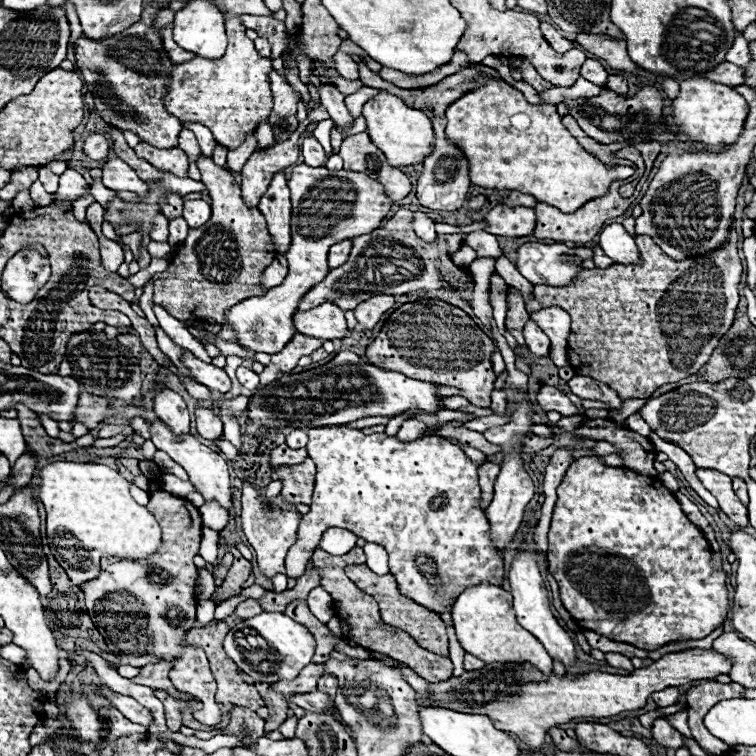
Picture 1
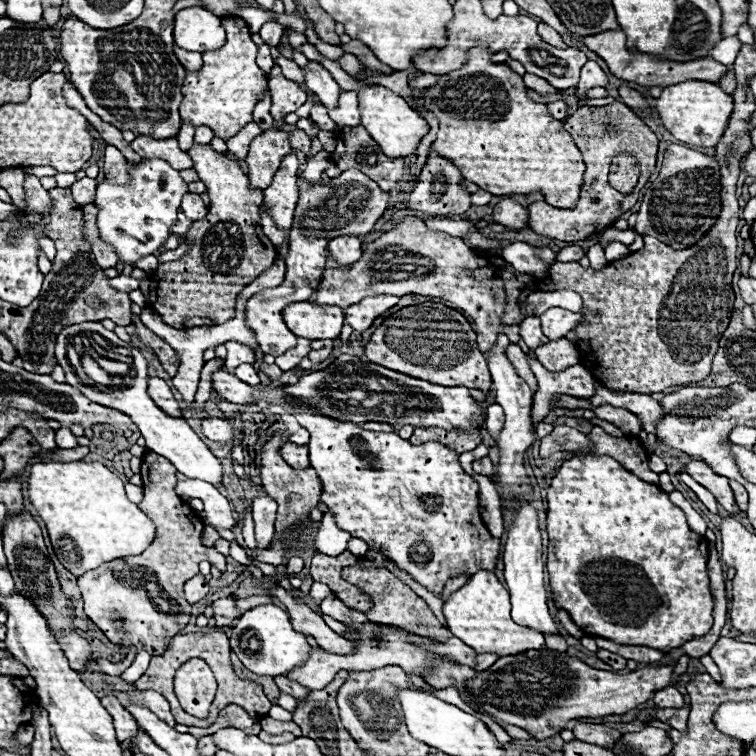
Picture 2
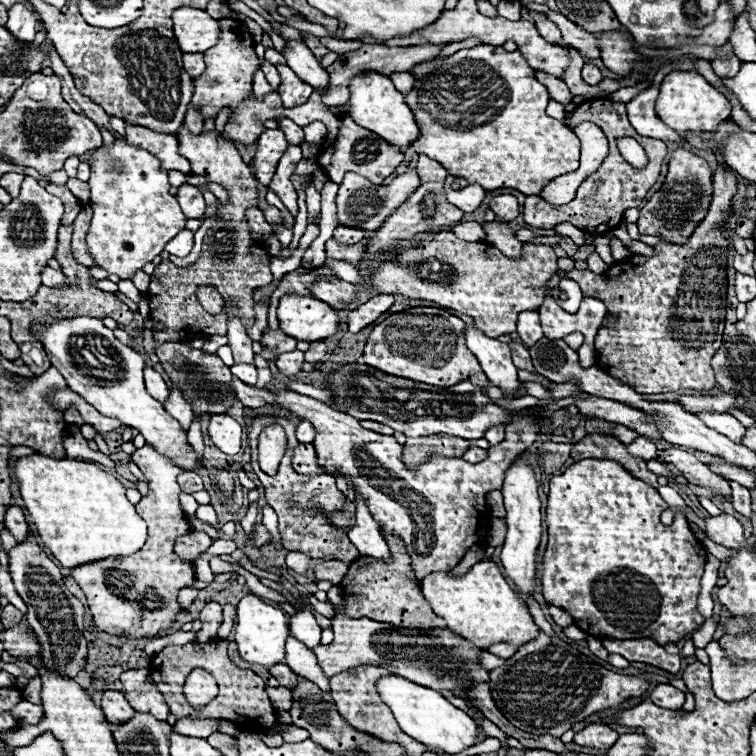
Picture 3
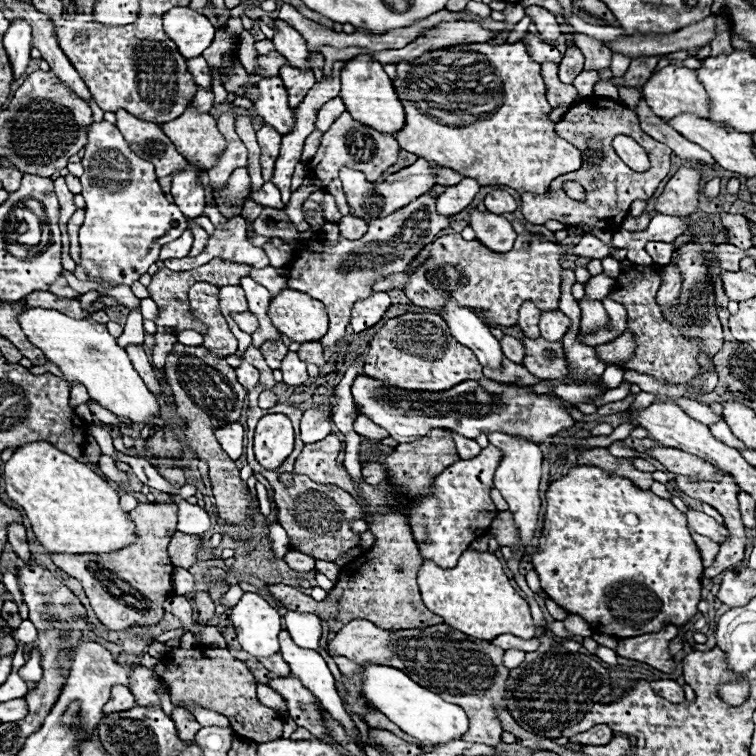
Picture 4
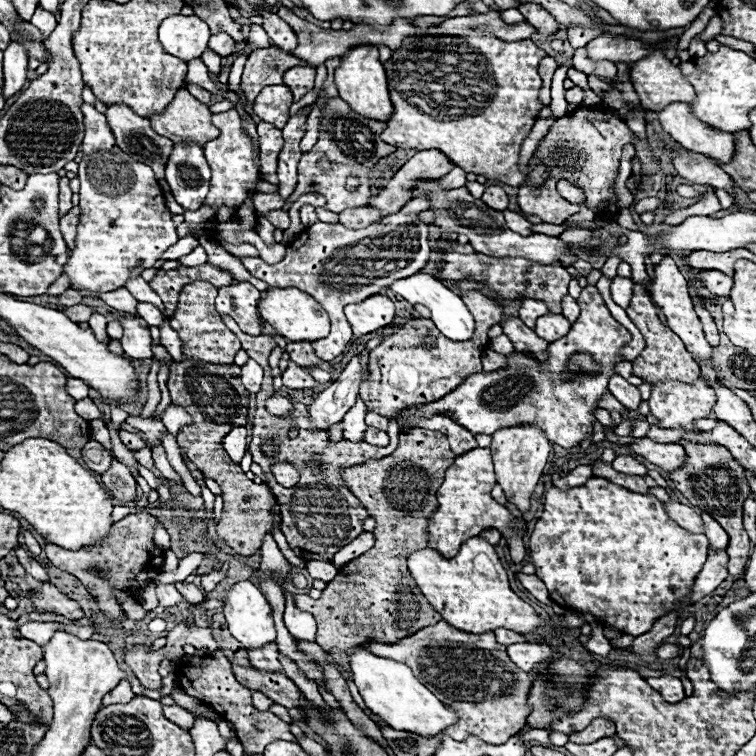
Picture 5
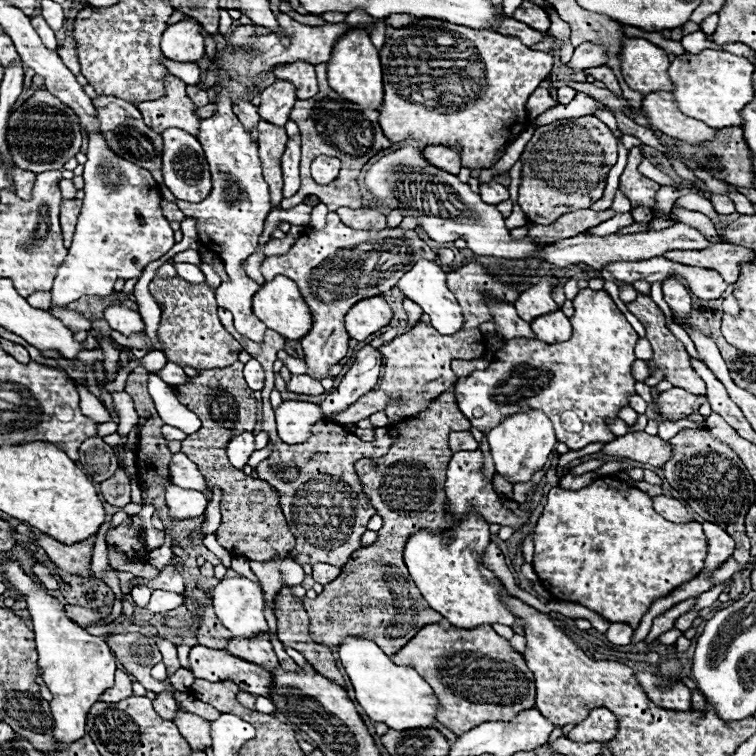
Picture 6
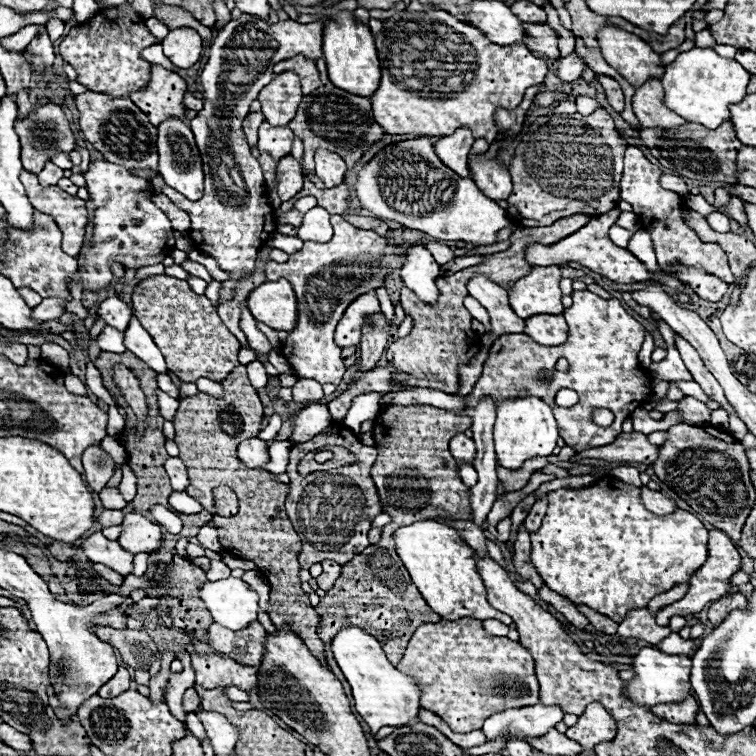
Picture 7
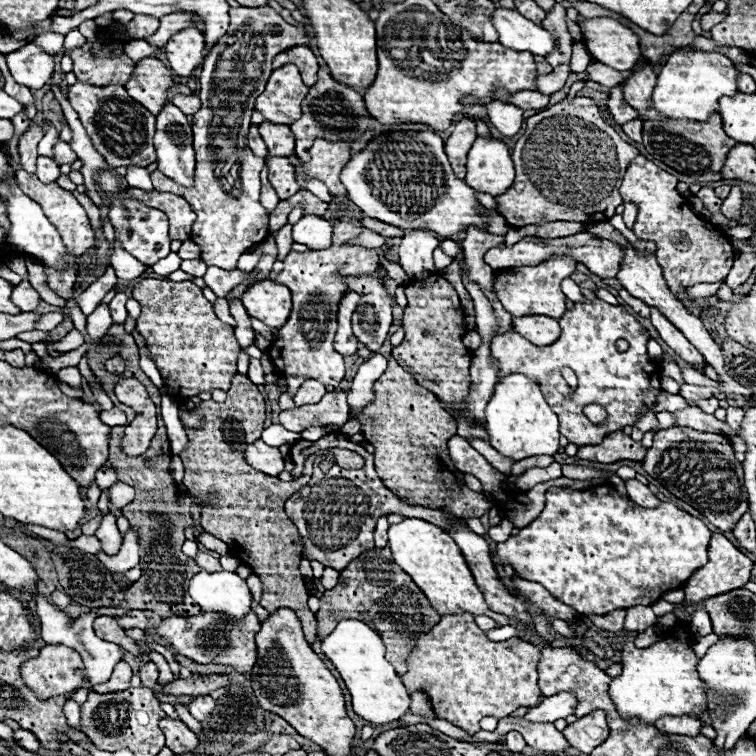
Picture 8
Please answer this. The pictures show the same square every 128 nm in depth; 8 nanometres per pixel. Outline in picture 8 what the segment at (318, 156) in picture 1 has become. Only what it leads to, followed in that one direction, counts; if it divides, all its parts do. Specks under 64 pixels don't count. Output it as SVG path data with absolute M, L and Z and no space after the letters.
M294 64L282 66L272 72L266 90L256 98L256 110L268 122L290 125L302 114L300 102L306 98L306 90L298 68Z

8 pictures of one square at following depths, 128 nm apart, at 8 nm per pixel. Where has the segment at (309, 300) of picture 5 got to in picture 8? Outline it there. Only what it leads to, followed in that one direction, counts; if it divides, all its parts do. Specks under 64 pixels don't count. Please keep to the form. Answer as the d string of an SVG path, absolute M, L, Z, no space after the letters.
M260 280L252 284L242 294L242 304L252 318L262 320L270 328L282 328L292 310L290 290L272 280Z

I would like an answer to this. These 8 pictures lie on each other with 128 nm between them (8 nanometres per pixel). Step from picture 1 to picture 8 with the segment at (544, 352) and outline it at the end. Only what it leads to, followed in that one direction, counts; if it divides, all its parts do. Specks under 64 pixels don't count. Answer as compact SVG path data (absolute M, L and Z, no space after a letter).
M548 258L538 266L522 266L512 270L498 270L494 276L494 290L498 294L498 300L512 316L550 316L560 318L566 312L566 296L560 290L560 282L568 278L576 270L576 262L572 258Z

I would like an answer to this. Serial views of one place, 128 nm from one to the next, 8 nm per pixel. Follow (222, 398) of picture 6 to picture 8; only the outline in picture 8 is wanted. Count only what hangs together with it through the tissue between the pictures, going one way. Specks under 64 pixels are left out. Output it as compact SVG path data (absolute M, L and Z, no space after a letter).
M236 374L232 378L226 402L218 404L214 400L204 400L196 404L194 410L202 416L202 426L184 426L188 444L178 456L184 462L186 474L182 484L188 488L188 492L192 496L206 496L208 492L214 492L214 504L206 506L202 512L204 532L224 540L230 548L230 554L244 560L242 564L250 566L252 572L262 580L264 594L260 604L268 612L276 612L278 608L294 610L302 622L306 640L316 642L316 616L306 606L308 592L298 570L302 558L300 534L284 512L286 498L306 486L310 476L304 474L304 478L284 482L276 476L262 474L246 464L244 450L248 442L260 438L266 418L264 398L250 382L250 378Z

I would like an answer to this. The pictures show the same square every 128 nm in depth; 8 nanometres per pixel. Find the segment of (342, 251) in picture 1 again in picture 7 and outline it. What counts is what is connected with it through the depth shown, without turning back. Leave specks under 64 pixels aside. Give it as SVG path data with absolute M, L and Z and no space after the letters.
M346 214L346 216L344 216L344 220L346 220L346 222L350 222L350 224L354 224L354 226L358 226L358 228L374 230L374 232L378 232L378 234L386 234L386 232L390 230L390 228L388 228L388 224L386 224L384 220L380 220L380 218L358 216L358 214Z

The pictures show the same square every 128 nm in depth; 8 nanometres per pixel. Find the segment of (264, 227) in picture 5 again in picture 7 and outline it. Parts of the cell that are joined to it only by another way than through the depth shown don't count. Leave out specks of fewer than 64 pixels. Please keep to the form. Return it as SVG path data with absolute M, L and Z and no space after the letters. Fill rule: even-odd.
M334 214L330 222L334 226L334 236L330 242L304 242L302 250L290 254L288 262L284 264L270 260L266 264L266 280L286 278L296 292L298 324L288 334L286 344L282 346L282 354L290 360L294 374L298 378L312 378L322 384L340 384L346 368L340 356L342 348L338 348L338 344L334 342L338 320L342 318L350 302L370 290L382 288L384 278L394 270L400 270L400 266L390 266L388 262L394 256L404 258L410 250L406 246L412 244L390 246L388 238L382 238L372 230L358 230L342 220L342 216L338 214ZM428 242L428 244L426 244L426 248L432 252L432 256L436 258L436 262L438 262L438 264L446 264L446 262L454 260L452 250L450 250L446 244L442 244L442 242Z

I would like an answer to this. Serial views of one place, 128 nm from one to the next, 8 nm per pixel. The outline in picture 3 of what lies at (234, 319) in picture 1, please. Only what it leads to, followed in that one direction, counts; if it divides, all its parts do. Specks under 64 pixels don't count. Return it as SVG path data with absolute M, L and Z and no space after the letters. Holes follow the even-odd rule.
M416 170L406 172L402 176L396 176L392 184L378 186L370 184L364 176L356 172L348 172L344 176L344 182L340 184L338 196L336 196L336 220L338 226L352 226L360 230L378 230L378 226L384 224L384 220L420 186L420 178ZM266 328L262 332L262 340L260 342L262 342L262 346L270 348L278 356L278 354L284 354L284 350L296 350L296 342L298 340L290 338L282 330L270 330L270 328Z

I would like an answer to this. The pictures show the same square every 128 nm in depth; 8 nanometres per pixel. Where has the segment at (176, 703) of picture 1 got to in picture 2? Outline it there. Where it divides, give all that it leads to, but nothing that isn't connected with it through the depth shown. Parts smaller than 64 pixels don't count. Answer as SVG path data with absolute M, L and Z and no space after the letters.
M134 690L128 694L128 700L134 704L144 704L146 708L154 710L154 714L158 714L158 718L162 718L168 726L172 726L172 728L176 726L176 720L170 712L170 704L162 694L154 692L154 690Z

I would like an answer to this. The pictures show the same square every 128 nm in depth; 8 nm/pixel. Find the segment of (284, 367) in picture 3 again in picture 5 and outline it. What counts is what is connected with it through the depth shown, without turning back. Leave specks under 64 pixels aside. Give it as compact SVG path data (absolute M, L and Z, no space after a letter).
M292 360L288 362L288 368L282 372L282 382L290 390L306 390L306 388L318 386L318 382L302 366L294 364Z

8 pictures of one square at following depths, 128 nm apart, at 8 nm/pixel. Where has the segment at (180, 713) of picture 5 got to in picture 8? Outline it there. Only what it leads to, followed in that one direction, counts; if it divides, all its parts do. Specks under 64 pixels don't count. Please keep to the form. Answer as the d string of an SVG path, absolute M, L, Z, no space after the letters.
M154 662L146 664L144 668L140 668L140 676L142 676L142 684L144 686L158 688L158 668L154 666Z

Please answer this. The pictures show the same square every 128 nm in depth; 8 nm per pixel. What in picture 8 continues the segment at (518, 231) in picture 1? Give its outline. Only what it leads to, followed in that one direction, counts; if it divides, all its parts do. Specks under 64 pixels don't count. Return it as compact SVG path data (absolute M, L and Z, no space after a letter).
M476 138L468 152L466 182L478 192L504 194L514 182L514 164L508 146L498 138Z

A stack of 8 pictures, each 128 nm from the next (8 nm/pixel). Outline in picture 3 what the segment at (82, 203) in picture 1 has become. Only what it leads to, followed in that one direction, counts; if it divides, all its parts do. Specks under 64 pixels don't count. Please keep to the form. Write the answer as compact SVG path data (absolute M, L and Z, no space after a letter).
M68 178L66 186L68 186L70 192L72 192L74 196L78 196L82 202L88 202L88 198L90 198L90 186L88 186L88 182L82 182L82 180L78 180L78 178Z

